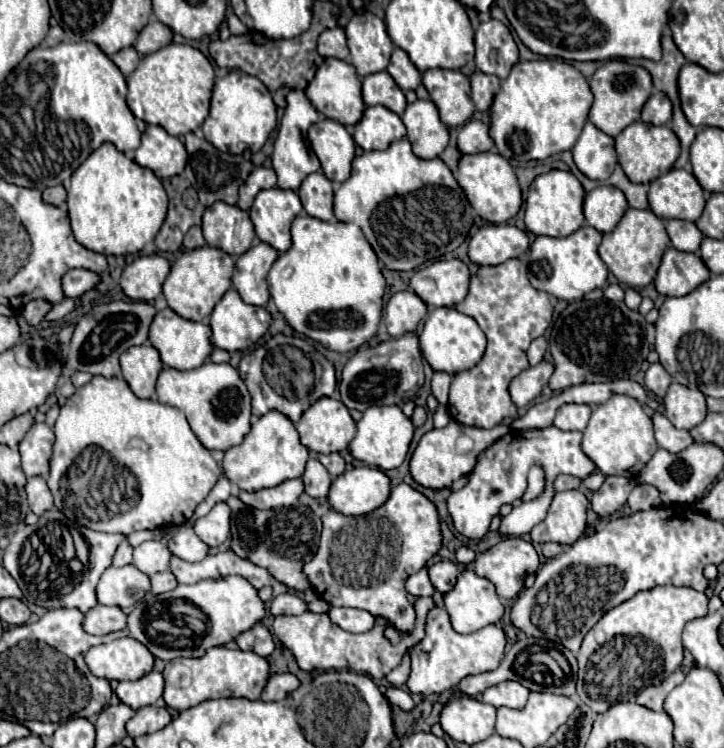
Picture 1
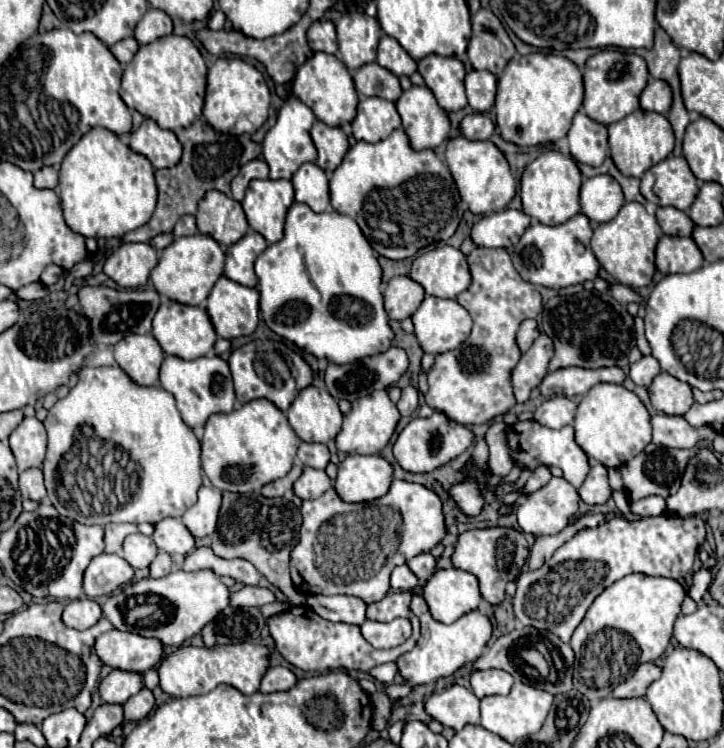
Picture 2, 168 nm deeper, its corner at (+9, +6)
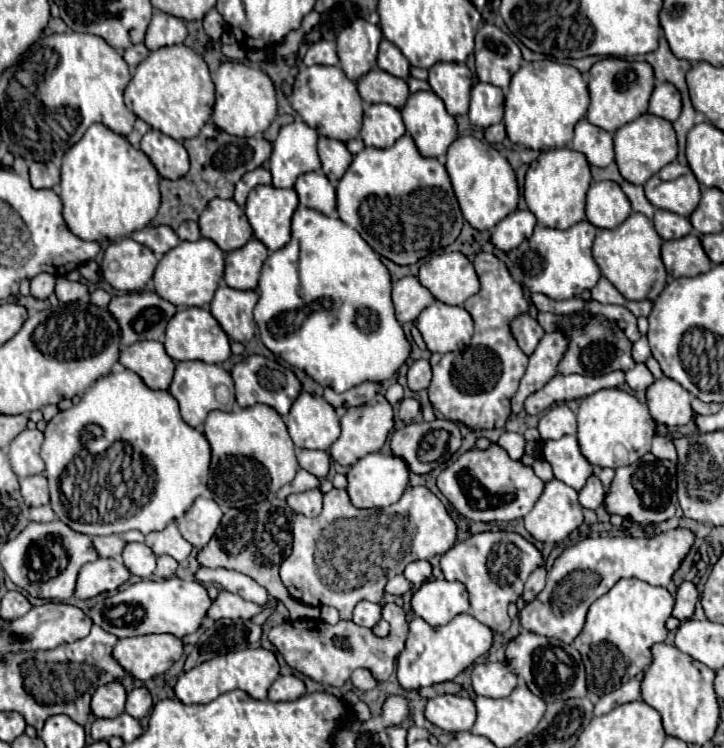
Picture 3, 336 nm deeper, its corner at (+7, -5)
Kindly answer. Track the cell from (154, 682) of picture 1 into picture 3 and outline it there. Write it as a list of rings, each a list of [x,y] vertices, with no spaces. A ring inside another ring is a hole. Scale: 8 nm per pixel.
[[[114,681],[108,685],[98,687],[98,691],[92,695],[92,713],[96,717],[106,717],[106,719],[114,719],[118,715],[124,713],[126,707],[126,697],[128,691],[122,683]]]

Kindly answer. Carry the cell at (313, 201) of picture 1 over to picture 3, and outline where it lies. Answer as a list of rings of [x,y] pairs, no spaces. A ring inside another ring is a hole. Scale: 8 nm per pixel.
[[[304,173],[294,185],[300,205],[316,209],[328,217],[336,215],[336,195],[334,187],[322,173]]]

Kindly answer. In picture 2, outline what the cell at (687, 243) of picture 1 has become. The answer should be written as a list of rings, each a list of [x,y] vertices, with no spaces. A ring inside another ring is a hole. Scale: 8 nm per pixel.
[[[660,206],[656,210],[656,220],[658,220],[662,232],[668,236],[690,236],[694,230],[694,224],[688,218],[688,214],[678,208],[672,208],[672,206],[666,206],[666,208]]]

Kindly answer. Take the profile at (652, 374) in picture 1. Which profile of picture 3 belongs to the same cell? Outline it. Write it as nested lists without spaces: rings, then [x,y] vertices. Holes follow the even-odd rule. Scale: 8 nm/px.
[[[638,363],[634,369],[630,369],[626,373],[626,383],[634,391],[646,391],[654,383],[654,377],[652,377],[652,373],[648,371],[648,367],[644,363]]]

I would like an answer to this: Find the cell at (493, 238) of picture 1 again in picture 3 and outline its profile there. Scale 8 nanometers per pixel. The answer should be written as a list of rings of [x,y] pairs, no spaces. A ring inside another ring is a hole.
[[[514,211],[492,229],[492,245],[500,251],[516,249],[524,239],[530,239],[536,227],[536,217],[530,211]]]

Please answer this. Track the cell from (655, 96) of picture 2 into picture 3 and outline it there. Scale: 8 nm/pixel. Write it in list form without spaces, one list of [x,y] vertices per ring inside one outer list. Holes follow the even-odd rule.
[[[658,83],[650,97],[648,113],[662,117],[666,121],[676,121],[680,111],[682,111],[682,103],[680,103],[680,95],[676,93],[676,87],[672,83]]]

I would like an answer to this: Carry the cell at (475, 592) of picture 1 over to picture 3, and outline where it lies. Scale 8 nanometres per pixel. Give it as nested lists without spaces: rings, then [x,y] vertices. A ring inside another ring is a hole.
[[[434,579],[422,583],[422,587],[414,593],[412,609],[430,625],[446,625],[456,615],[468,613],[470,599],[462,583]]]

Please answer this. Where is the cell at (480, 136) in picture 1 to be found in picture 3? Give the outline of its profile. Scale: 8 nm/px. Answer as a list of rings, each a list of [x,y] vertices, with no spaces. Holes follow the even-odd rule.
[[[496,123],[496,125],[490,125],[488,129],[484,129],[484,139],[486,139],[490,145],[502,143],[502,139],[504,139],[504,137],[506,137],[504,123]]]

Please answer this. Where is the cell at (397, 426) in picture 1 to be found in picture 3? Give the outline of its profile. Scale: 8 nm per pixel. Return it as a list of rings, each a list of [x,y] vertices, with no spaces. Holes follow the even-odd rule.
[[[378,393],[370,403],[362,407],[350,407],[340,419],[340,423],[342,423],[342,435],[332,443],[330,455],[340,465],[354,465],[358,459],[382,449],[382,445],[388,439],[388,433],[394,429],[394,411],[392,405],[386,401],[386,397]]]

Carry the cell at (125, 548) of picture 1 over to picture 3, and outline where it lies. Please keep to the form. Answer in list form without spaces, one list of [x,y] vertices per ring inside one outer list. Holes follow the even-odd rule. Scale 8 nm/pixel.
[[[106,535],[106,537],[92,537],[94,547],[100,557],[118,557],[126,547],[126,541],[120,535]]]

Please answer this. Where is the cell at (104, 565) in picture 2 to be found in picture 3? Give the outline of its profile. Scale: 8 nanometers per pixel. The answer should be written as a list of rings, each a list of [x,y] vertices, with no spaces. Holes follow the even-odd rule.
[[[98,559],[82,567],[74,595],[82,601],[94,599],[100,593],[118,589],[128,579],[130,571],[124,567],[120,559]]]

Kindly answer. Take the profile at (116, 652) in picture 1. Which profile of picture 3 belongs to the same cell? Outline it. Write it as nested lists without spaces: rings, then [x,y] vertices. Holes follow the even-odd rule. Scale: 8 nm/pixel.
[[[144,635],[118,639],[114,645],[114,659],[138,681],[148,681],[168,671],[182,655],[182,641],[174,635]]]

